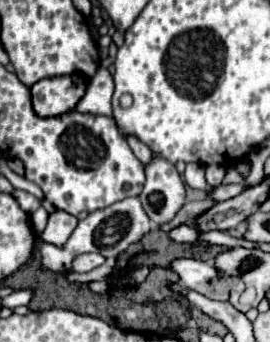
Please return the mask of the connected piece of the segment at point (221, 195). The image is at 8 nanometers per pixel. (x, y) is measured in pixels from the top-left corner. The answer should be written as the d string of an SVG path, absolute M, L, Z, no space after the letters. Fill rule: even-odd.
M218 185L218 187L214 187L212 199L214 201L226 201L230 197L236 197L242 191L244 191L244 185Z

